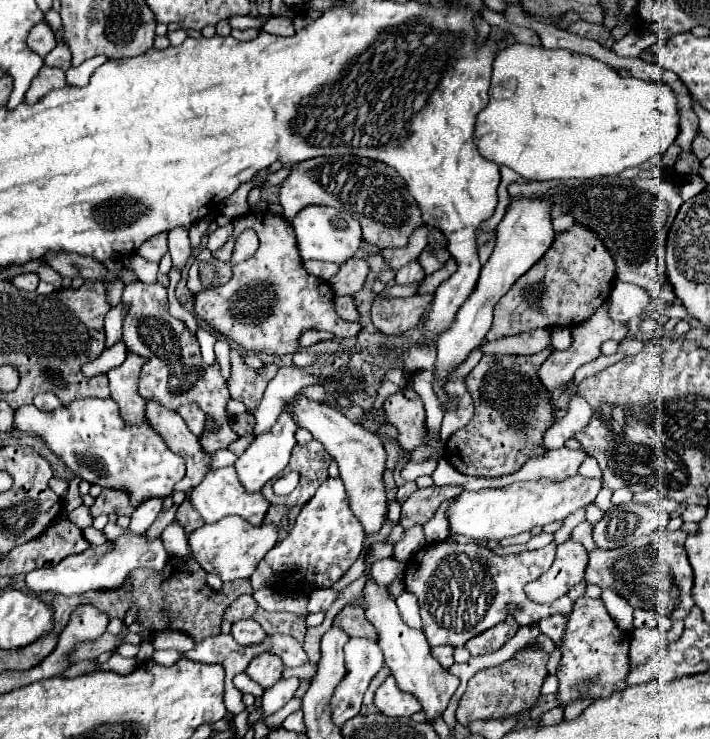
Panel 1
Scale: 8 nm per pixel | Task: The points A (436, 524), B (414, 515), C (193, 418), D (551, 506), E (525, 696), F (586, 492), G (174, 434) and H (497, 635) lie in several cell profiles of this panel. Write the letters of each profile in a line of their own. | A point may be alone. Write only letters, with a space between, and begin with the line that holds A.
A
B
C
D F
E
G
H

